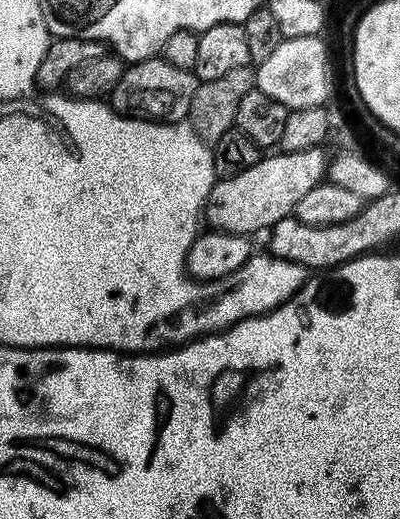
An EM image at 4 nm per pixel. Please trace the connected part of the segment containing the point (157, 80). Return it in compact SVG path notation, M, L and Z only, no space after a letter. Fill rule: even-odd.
M162 57L145 59L142 63L131 63L124 70L121 81L111 91L109 103L125 116L138 114L138 110L145 106L146 114L160 123L181 123L190 116L199 84L194 71L177 69L177 65L169 65Z

